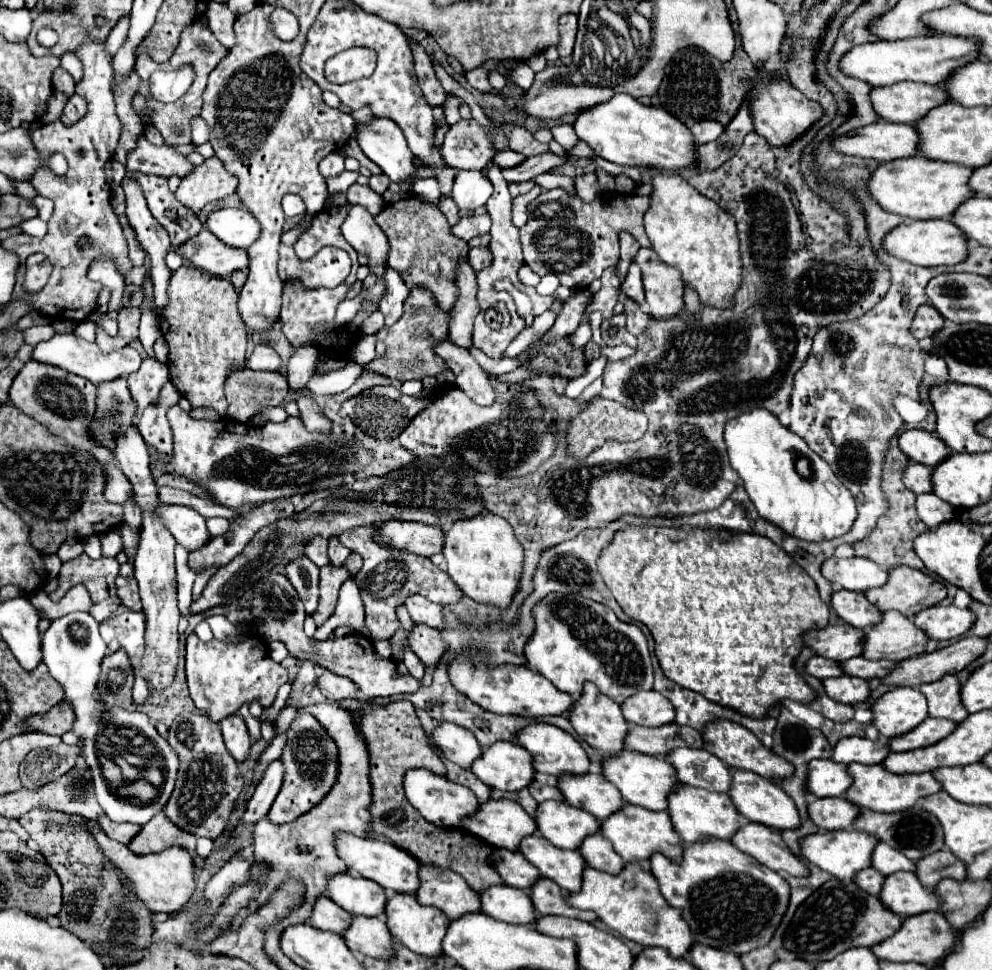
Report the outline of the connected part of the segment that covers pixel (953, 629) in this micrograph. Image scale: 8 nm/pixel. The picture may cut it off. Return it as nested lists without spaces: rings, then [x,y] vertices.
[[[934,605],[920,611],[912,621],[932,641],[942,641],[964,635],[974,625],[974,613],[956,605]]]

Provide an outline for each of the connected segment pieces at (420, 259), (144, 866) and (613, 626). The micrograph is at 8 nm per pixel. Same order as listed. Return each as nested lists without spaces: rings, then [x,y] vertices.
[[[400,199],[384,207],[384,211],[374,219],[390,239],[388,265],[402,275],[406,287],[410,291],[414,287],[430,291],[436,299],[436,305],[442,311],[450,311],[458,295],[458,289],[454,285],[454,269],[460,255],[468,253],[466,241],[452,237],[446,217],[442,217],[438,209],[420,199]]]
[[[90,821],[90,831],[94,833],[100,849],[104,851],[104,855],[124,873],[128,875],[134,891],[138,893],[138,897],[148,905],[148,909],[152,913],[166,913],[166,915],[176,915],[192,897],[194,893],[194,863],[192,863],[192,855],[186,849],[178,849],[178,847],[170,847],[164,849],[162,853],[154,853],[154,855],[144,855],[138,857],[134,853],[130,853],[130,849],[122,843],[116,843],[112,839],[108,839],[102,829]]]
[[[552,593],[534,607],[534,617],[536,617],[536,633],[528,639],[524,649],[528,667],[540,673],[542,677],[546,677],[560,691],[570,693],[572,697],[580,697],[584,683],[590,681],[600,689],[600,693],[614,699],[616,703],[622,703],[626,701],[626,697],[632,697],[638,691],[652,689],[654,673],[652,673],[652,661],[650,661],[648,641],[644,633],[640,631],[638,625],[618,621],[614,611],[608,609],[606,605],[600,605],[580,595]]]

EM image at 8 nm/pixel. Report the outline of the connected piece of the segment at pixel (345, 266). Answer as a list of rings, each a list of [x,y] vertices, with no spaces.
[[[280,245],[278,271],[284,285],[302,281],[304,289],[314,287],[336,287],[350,273],[350,257],[338,247],[320,249],[318,255],[302,261],[296,257],[292,247]]]

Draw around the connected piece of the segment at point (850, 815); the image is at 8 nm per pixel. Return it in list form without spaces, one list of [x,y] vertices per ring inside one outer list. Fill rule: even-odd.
[[[826,797],[814,799],[808,805],[808,813],[820,829],[836,831],[848,829],[854,823],[854,817],[858,817],[860,809],[854,809],[854,805],[850,805],[850,801],[842,801],[842,797]]]

